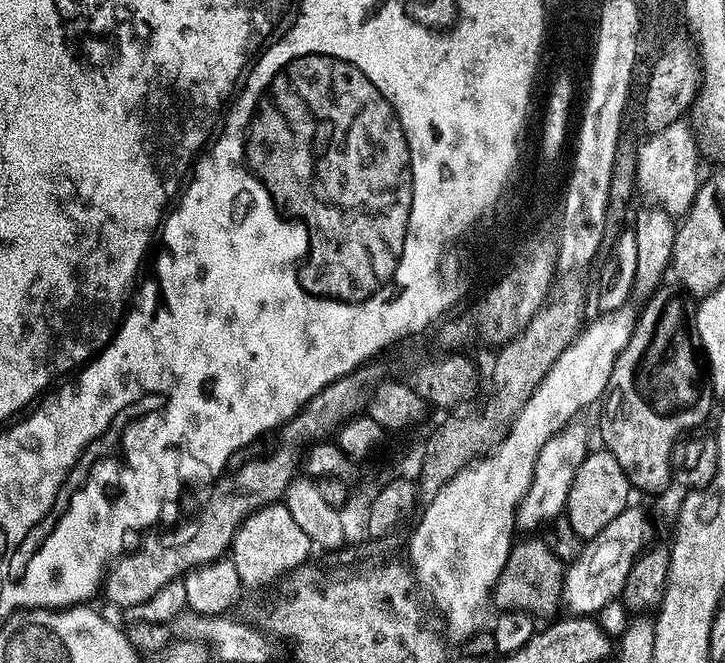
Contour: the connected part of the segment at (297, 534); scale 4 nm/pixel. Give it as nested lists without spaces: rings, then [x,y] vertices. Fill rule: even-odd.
[[[283,502],[266,504],[258,511],[249,515],[250,519],[256,520],[256,524],[247,524],[245,521],[240,524],[235,538],[232,540],[230,559],[234,562],[235,570],[238,571],[238,578],[241,585],[252,590],[261,589],[260,570],[276,570],[278,568],[282,576],[287,575],[297,565],[305,563],[306,557],[312,543],[306,534],[294,522],[289,508]],[[260,516],[260,520],[256,520]]]

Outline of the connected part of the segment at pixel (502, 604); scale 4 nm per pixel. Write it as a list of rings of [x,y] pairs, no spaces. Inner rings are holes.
[[[536,538],[536,540],[517,539],[512,545],[508,561],[501,572],[501,576],[492,588],[491,603],[493,605],[496,603],[497,609],[527,612],[536,618],[541,618],[540,616],[548,616],[544,618],[555,617],[557,615],[556,607],[559,609],[562,604],[565,571],[565,561],[558,559],[552,553],[550,546],[545,540],[542,538]]]

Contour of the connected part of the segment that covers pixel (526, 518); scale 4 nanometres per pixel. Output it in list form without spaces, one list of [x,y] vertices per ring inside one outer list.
[[[576,420],[568,423],[543,444],[536,457],[531,484],[516,507],[515,525],[521,530],[537,530],[548,520],[561,515],[567,507],[574,474],[590,451],[588,430]]]

